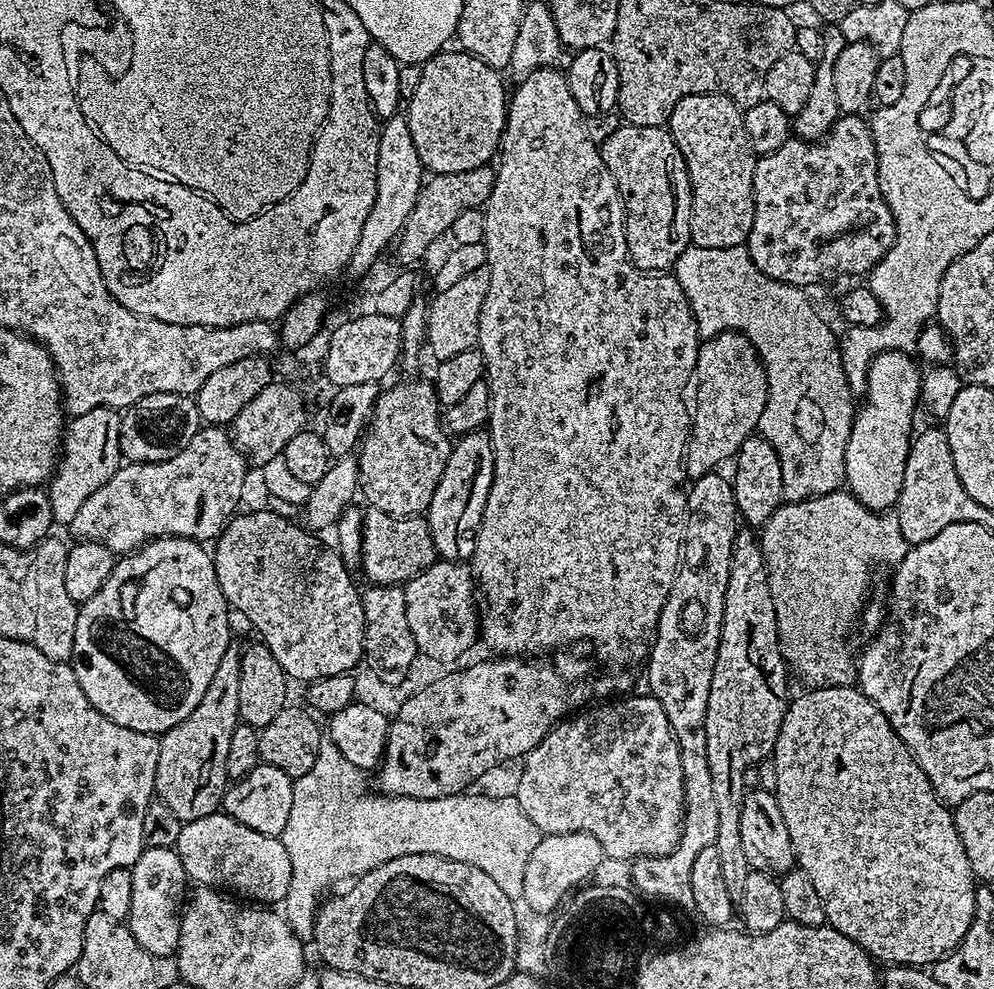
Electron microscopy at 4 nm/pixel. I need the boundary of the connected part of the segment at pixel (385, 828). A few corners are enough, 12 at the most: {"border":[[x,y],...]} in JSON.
{"border":[[331,742],[295,777],[282,915],[390,858],[478,866],[513,902],[542,833],[508,796],[364,792]]}

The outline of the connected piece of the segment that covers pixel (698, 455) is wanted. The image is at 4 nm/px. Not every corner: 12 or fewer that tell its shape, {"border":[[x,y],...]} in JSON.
{"border":[[741,332],[696,359],[689,481],[760,427],[768,379]]}

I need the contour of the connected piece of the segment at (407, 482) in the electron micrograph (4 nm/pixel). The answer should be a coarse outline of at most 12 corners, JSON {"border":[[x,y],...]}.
{"border":[[385,387],[358,445],[358,492],[427,513],[453,441],[435,387]]}

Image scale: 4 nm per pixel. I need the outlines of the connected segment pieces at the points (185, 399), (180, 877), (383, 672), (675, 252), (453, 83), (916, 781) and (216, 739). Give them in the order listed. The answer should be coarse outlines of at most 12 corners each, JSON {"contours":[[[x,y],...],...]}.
{"contours":[[[146,394],[120,417],[121,457],[174,458],[201,427],[192,396]],[[147,848],[131,869],[127,926],[171,957],[187,893],[175,849]],[[403,587],[360,597],[363,663],[377,681],[406,680],[418,649]],[[667,127],[599,145],[624,201],[628,256],[675,269],[692,187]],[[445,50],[406,100],[432,174],[497,155],[503,75]],[[856,686],[778,730],[776,801],[826,921],[932,966],[978,881]],[[239,647],[159,737],[155,795],[185,822],[216,814],[241,723]]]}

